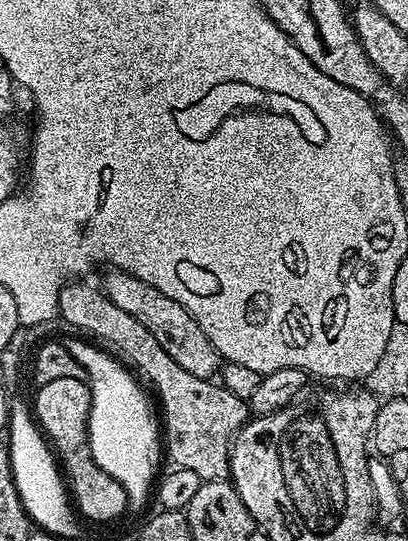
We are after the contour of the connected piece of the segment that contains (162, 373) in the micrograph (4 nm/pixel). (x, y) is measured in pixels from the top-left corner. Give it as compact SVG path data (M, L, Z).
M86 281L67 282L58 294L60 319L87 331L82 332L87 336L95 335L90 337L109 348L123 364L129 365L151 388L154 386L158 390L162 398L160 419L164 424L164 451L174 467L192 469L192 473L203 481L226 479L230 474L232 436L248 422L247 400L236 397L214 379L192 377L188 369L176 365L176 361L160 349L160 341L156 341L136 317L128 317L124 309L112 305L105 291L94 287L89 287Z

